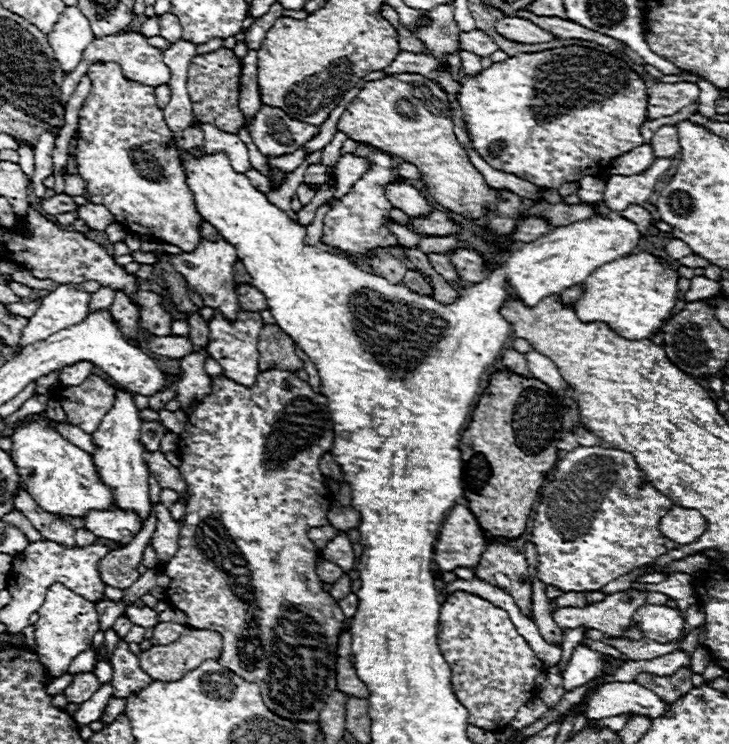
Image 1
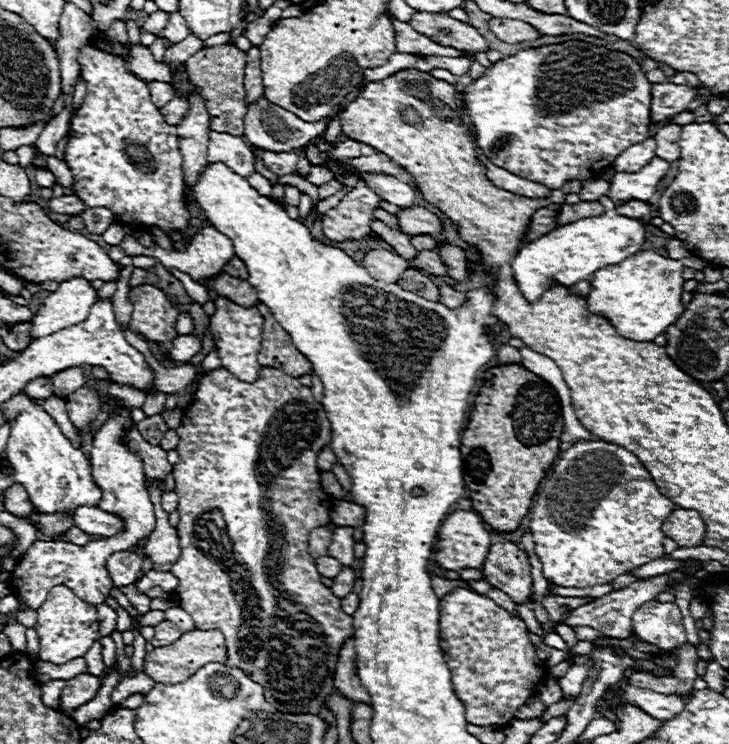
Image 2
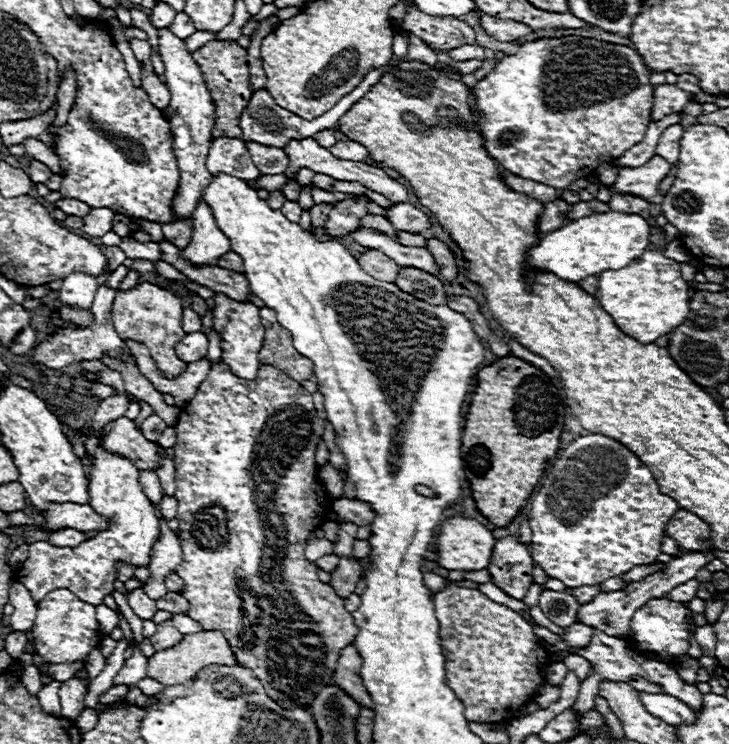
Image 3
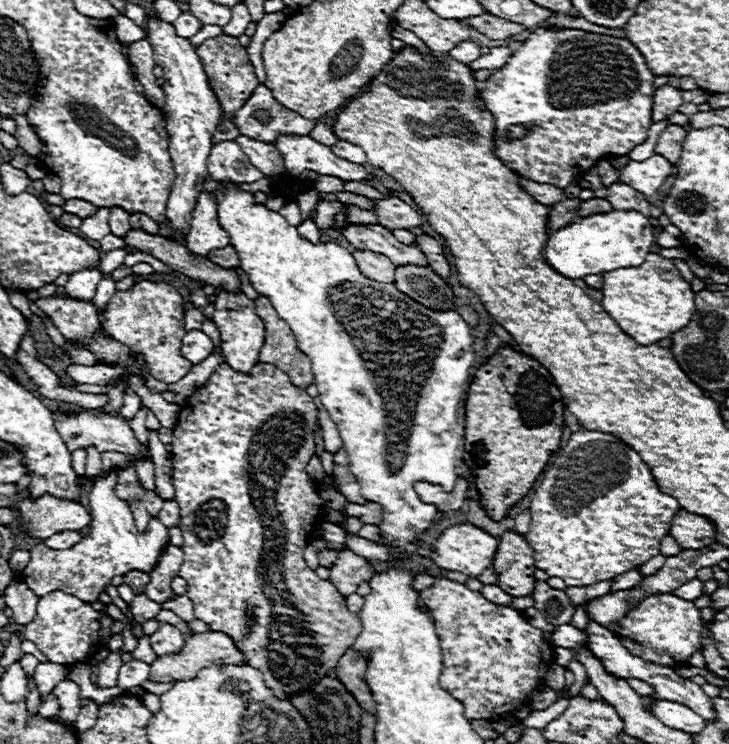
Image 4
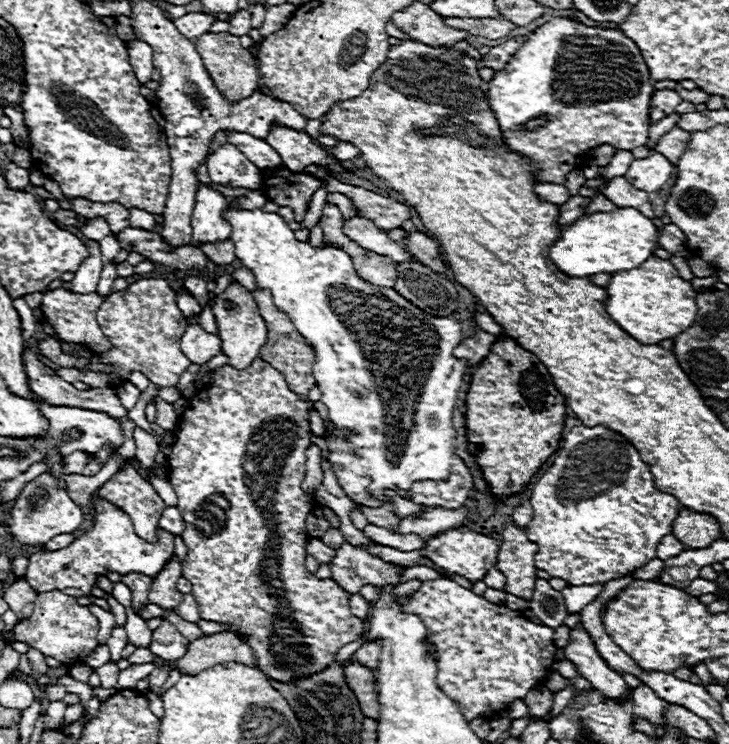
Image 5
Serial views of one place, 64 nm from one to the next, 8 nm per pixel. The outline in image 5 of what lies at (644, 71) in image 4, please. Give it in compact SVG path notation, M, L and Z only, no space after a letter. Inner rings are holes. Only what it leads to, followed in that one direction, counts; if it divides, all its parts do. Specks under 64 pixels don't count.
M556 16L552 18L550 22L542 24L540 28L536 28L530 38L522 44L522 48L510 58L510 62L506 64L504 70L496 72L496 76L488 82L488 104L502 128L502 136L508 144L510 150L514 152L522 152L526 156L530 156L530 160L538 162L542 166L542 172L538 174L538 180L542 182L552 182L552 184L564 184L566 180L566 174L574 168L580 168L582 164L578 164L578 160L592 148L596 148L598 144L612 144L616 146L616 150L632 150L636 146L644 146L648 142L648 128L650 128L650 96L654 92L654 86L650 82L650 72L648 72L648 66L638 50L638 46L628 38L624 36L620 30L614 30L614 28L594 28L594 26L586 26L586 24L580 24L580 22L574 22L566 16Z

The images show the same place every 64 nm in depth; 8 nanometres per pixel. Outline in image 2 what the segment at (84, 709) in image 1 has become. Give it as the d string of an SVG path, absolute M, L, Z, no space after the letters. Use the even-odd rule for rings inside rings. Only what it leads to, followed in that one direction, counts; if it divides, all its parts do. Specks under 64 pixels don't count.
M114 672L114 674L110 674L108 678L106 678L106 682L102 684L102 688L98 690L98 694L90 700L90 702L86 702L78 712L74 712L74 720L78 722L78 724L84 724L84 722L88 722L90 718L94 718L94 720L102 720L110 710L112 710L112 702L110 702L110 692L114 690L114 686L118 684L122 680L122 674L120 672Z

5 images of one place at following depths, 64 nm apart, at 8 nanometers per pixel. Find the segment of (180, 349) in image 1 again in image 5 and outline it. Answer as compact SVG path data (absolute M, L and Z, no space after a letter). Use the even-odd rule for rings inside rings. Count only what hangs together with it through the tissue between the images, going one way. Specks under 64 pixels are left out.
M188 324L180 338L180 348L194 364L206 364L210 358L222 352L222 340L216 334L208 334L198 324Z

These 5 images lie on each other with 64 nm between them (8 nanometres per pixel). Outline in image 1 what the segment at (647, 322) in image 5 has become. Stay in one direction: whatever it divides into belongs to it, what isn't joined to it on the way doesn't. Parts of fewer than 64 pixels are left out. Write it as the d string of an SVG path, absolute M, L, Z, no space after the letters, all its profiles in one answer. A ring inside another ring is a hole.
M640 252L640 254L630 254L628 258L622 260L614 260L602 268L598 268L592 276L588 276L588 280L584 282L584 294L582 298L576 300L576 314L582 322L604 322L608 324L618 336L628 338L628 340L644 340L644 338L652 338L654 334L658 334L660 326L664 322L670 320L672 308L678 300L678 268L682 264L678 260L672 260L670 266L664 266L656 260L656 256L648 254L648 252Z

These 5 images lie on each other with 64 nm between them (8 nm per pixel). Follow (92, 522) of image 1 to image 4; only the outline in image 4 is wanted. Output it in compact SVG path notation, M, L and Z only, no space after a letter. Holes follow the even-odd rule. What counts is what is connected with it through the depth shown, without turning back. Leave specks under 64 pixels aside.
M28 496L18 504L18 526L26 536L46 540L56 532L90 526L90 514L82 504L66 498Z

